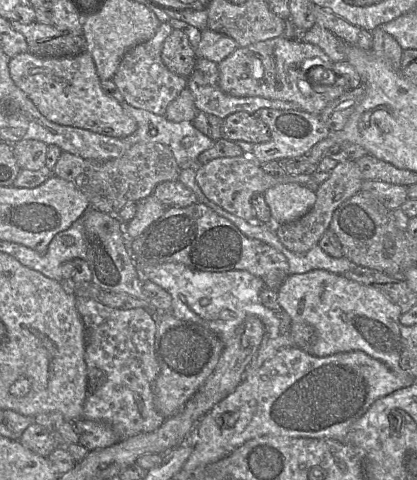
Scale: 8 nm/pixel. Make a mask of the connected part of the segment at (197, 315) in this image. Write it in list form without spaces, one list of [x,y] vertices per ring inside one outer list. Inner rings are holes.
[[[164,263],[144,268],[140,279],[142,283],[146,280],[154,282],[171,295],[171,313],[175,317],[199,324],[216,333],[224,344],[250,315],[263,322],[267,337],[277,337],[280,334],[280,320],[275,311],[265,307],[260,300],[261,289],[266,288],[264,281],[248,271],[203,272],[179,263]]]

